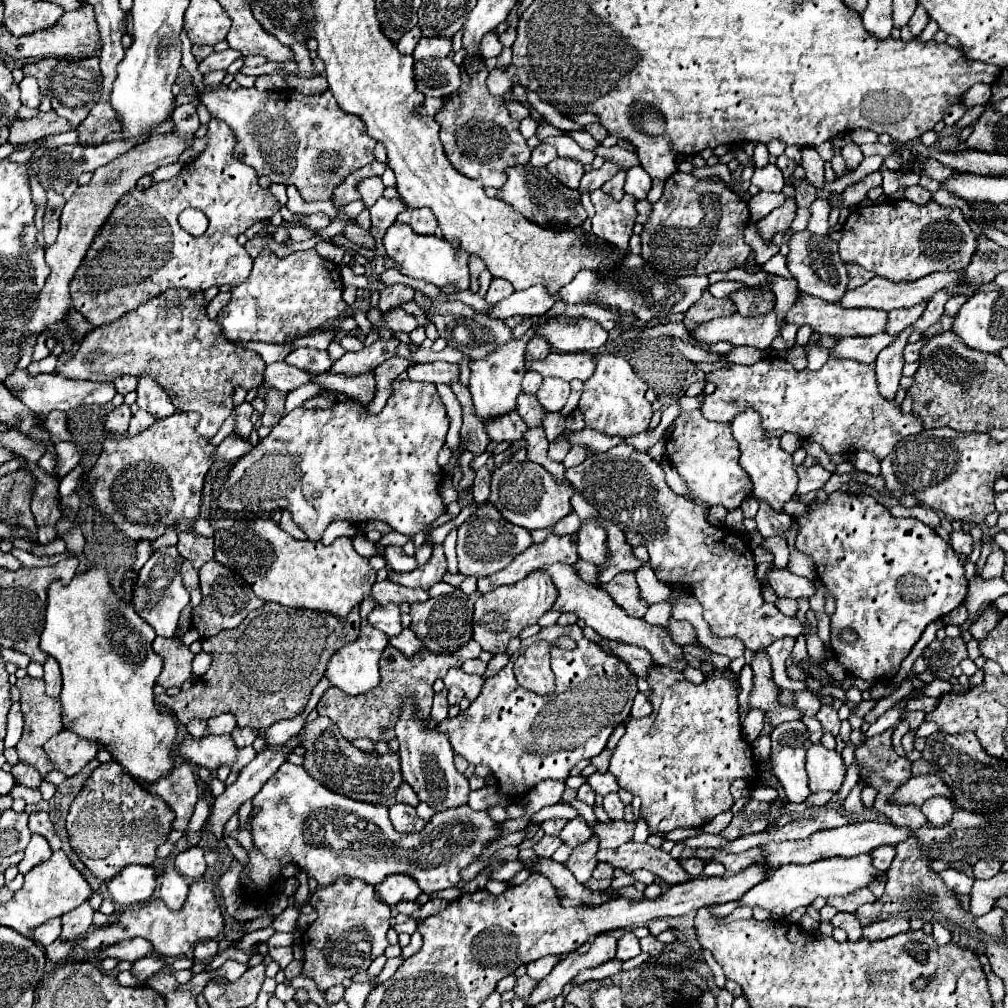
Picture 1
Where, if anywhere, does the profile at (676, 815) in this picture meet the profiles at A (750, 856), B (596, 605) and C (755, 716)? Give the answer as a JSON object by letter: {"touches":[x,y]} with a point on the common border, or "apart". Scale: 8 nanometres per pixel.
{"A":"apart","B":{"touches":[669,668]},"C":{"touches":[742,734]}}

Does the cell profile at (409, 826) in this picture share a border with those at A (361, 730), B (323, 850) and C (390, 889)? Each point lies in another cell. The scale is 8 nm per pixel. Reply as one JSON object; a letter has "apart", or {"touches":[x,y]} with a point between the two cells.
{"A":"apart","B":{"touches":[403,832]},"C":"apart"}

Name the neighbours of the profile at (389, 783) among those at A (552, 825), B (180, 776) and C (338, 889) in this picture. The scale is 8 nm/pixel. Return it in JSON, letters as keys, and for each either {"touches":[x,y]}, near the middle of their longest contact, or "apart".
{"A":"apart","B":"apart","C":"apart"}

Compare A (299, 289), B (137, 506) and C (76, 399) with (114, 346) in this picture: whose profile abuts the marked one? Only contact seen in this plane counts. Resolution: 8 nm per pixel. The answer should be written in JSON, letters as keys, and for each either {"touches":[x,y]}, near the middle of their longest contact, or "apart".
{"A":{"touches":[222,332]},"B":{"touches":[196,424]},"C":{"touches":[81,379]}}

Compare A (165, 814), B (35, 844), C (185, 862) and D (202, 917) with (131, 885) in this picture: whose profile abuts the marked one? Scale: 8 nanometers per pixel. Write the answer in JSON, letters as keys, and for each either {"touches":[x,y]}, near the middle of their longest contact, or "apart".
{"A":{"touches":[128,866]},"B":"apart","C":"apart","D":{"touches":[135,904]}}

